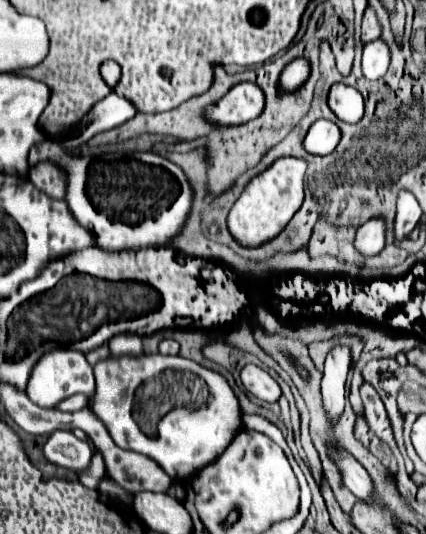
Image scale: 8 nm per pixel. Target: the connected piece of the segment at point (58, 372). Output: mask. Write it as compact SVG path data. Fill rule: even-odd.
M54 349L46 353L36 363L26 387L26 395L30 397L30 401L44 409L56 409L60 401L64 401L74 393L92 393L92 391L94 391L92 367L80 351L72 351L72 349Z

